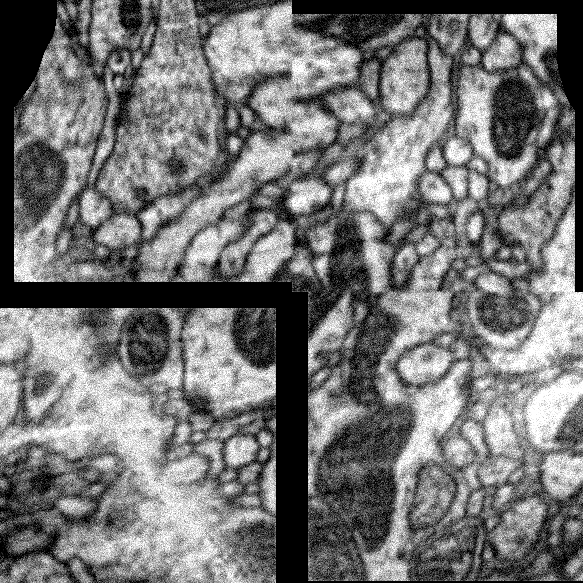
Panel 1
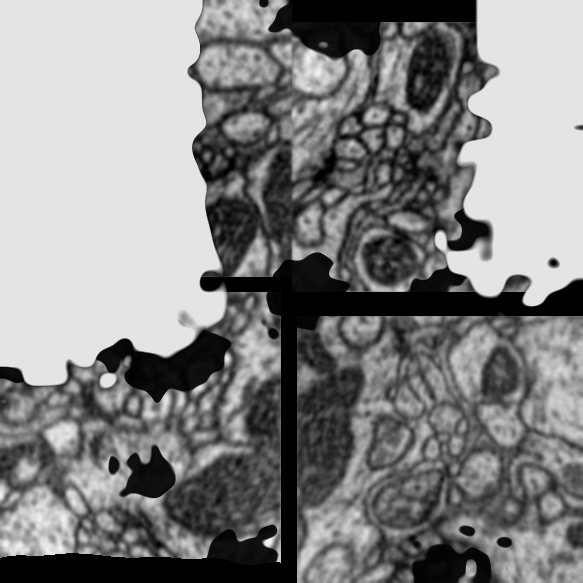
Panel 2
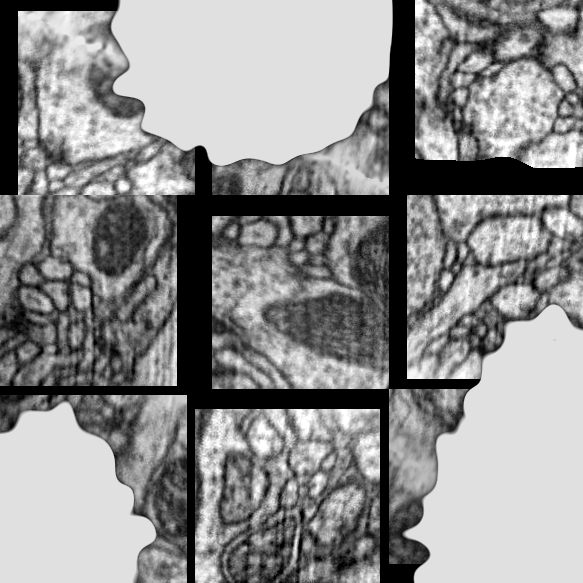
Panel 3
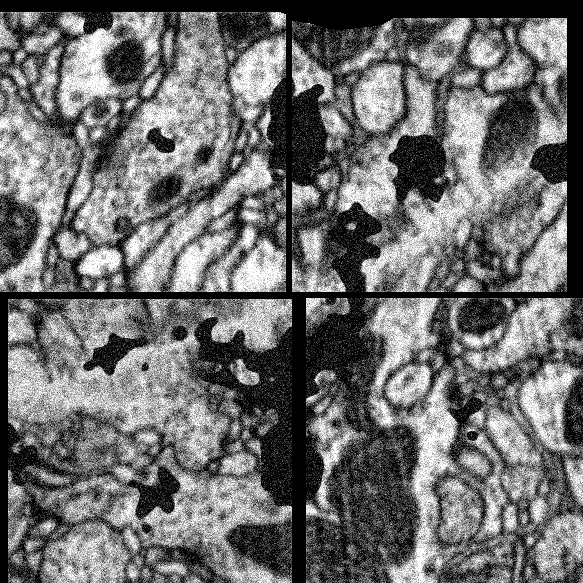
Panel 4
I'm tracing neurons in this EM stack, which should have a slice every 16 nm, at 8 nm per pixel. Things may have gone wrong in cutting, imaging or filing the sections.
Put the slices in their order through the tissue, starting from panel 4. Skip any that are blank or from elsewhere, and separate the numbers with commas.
4, 1, 3, 2

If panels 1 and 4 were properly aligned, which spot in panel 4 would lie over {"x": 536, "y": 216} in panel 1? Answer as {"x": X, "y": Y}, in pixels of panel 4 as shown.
{"x": 519, "y": 229}

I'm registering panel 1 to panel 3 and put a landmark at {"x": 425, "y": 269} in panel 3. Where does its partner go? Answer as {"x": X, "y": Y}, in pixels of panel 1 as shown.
{"x": 205, "y": 126}

